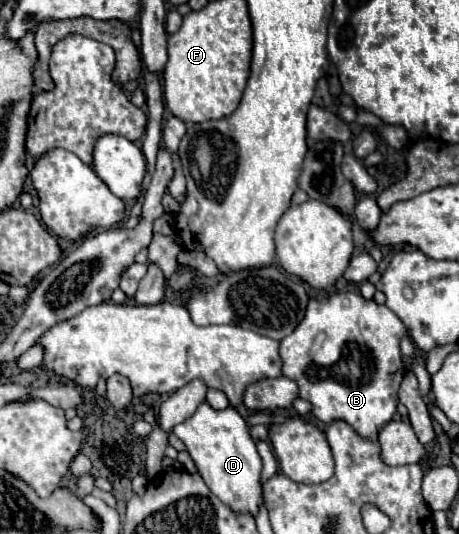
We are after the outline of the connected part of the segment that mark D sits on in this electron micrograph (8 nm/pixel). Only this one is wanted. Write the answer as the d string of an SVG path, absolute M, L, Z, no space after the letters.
M206 401L196 409L196 413L184 423L176 425L172 433L188 447L198 473L202 475L208 489L230 509L238 513L258 515L262 499L262 457L256 451L256 443L250 437L250 427L232 407L224 411L214 411Z

